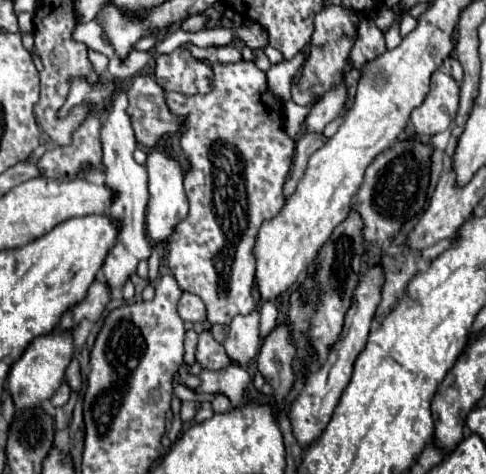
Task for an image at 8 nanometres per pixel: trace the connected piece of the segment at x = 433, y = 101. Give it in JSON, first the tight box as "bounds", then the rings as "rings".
{"bounds":[411,71,459,137],"rings":[[[435,71],[431,75],[431,89],[423,105],[411,113],[415,133],[419,137],[429,137],[447,131],[455,121],[457,107],[459,107],[457,81],[443,71]]]}

